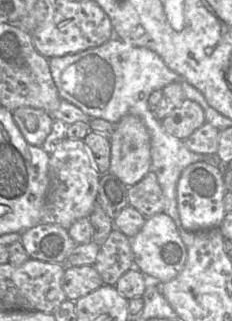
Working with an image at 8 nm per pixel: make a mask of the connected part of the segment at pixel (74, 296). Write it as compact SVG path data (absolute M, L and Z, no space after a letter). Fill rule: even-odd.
M94 265L65 266L62 288L70 301L76 301L103 284Z

